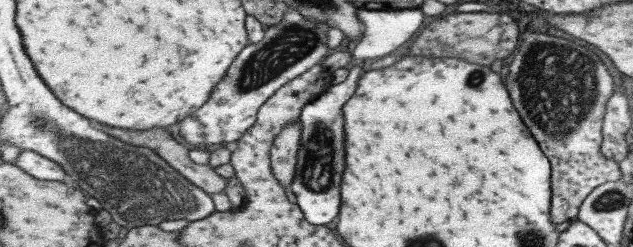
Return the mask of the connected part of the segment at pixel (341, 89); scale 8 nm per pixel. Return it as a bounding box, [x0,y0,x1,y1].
[291,61,364,226]

